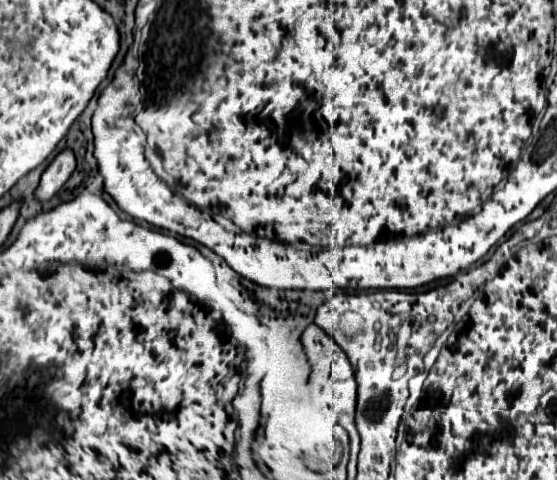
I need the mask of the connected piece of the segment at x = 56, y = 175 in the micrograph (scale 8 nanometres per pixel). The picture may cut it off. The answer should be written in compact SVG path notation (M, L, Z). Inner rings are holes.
M64 148L52 162L50 166L44 170L40 186L36 190L36 198L38 200L48 200L52 198L62 186L64 182L70 178L70 174L76 168L76 158L74 152L70 148Z

